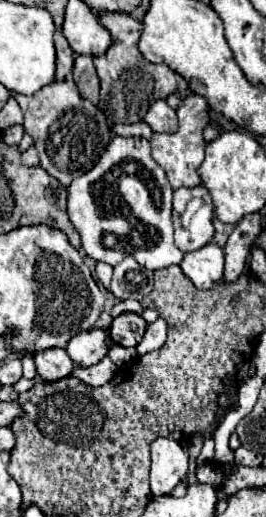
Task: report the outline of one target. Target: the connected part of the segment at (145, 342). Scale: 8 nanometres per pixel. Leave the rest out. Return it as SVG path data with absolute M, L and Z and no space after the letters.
M159 317L155 323L147 325L147 331L141 339L141 343L137 345L137 355L145 355L149 351L159 349L167 339L167 321L163 321L163 317Z

